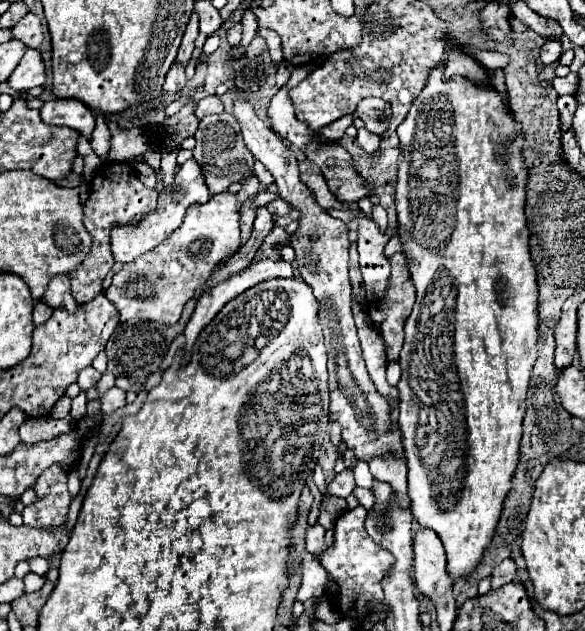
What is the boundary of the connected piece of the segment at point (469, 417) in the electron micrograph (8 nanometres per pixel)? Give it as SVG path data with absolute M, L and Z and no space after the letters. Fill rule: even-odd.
M436 66L434 72L430 72L428 76L428 82L424 86L424 90L420 92L420 96L414 100L410 112L406 114L404 122L398 126L398 138L400 138L400 164L398 164L398 184L396 184L396 212L398 212L398 236L400 236L400 244L402 244L402 254L406 256L408 260L408 268L410 268L410 280L416 288L416 302L414 302L414 308L404 324L404 332L406 332L406 338L404 338L404 346L402 346L402 356L398 360L400 368L402 368L402 378L398 382L398 392L400 392L400 398L398 398L398 408L400 408L400 420L398 420L398 426L400 426L400 432L402 432L402 444L404 444L404 454L406 454L406 464L408 464L408 496L412 500L412 516L416 518L416 522L422 526L422 528L430 528L434 530L442 544L444 544L444 550L446 550L446 558L448 558L448 566L446 566L446 574L452 576L452 580L458 580L458 578L464 578L464 576L470 576L476 566L480 564L486 548L490 546L492 542L492 536L494 536L494 530L498 526L498 520L500 520L500 514L502 514L502 506L504 506L504 498L506 494L510 492L512 488L512 476L514 476L514 470L518 466L518 458L520 458L520 438L522 438L522 418L526 414L526 390L528 390L528 380L530 380L530 372L532 372L532 366L536 362L536 340L538 340L538 310L536 310L536 300L538 300L538 288L536 288L536 270L534 270L534 264L532 264L532 258L530 258L530 252L528 252L528 226L526 226L526 216L524 216L524 200L526 200L526 164L522 160L522 134L518 132L520 128L514 124L510 112L506 110L506 106L502 104L502 98L498 96L498 92L492 88L492 86L474 86L470 80L462 78L462 76L452 76L450 80L442 80L442 66Z

